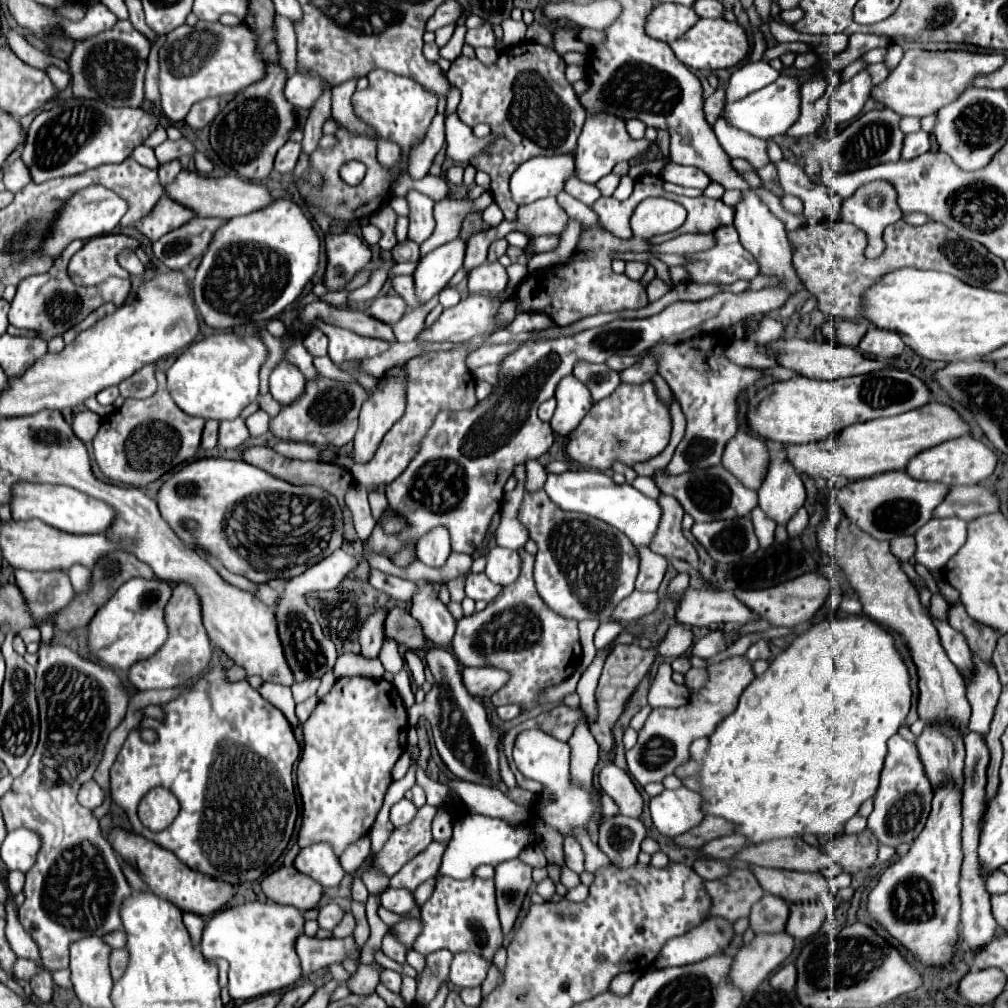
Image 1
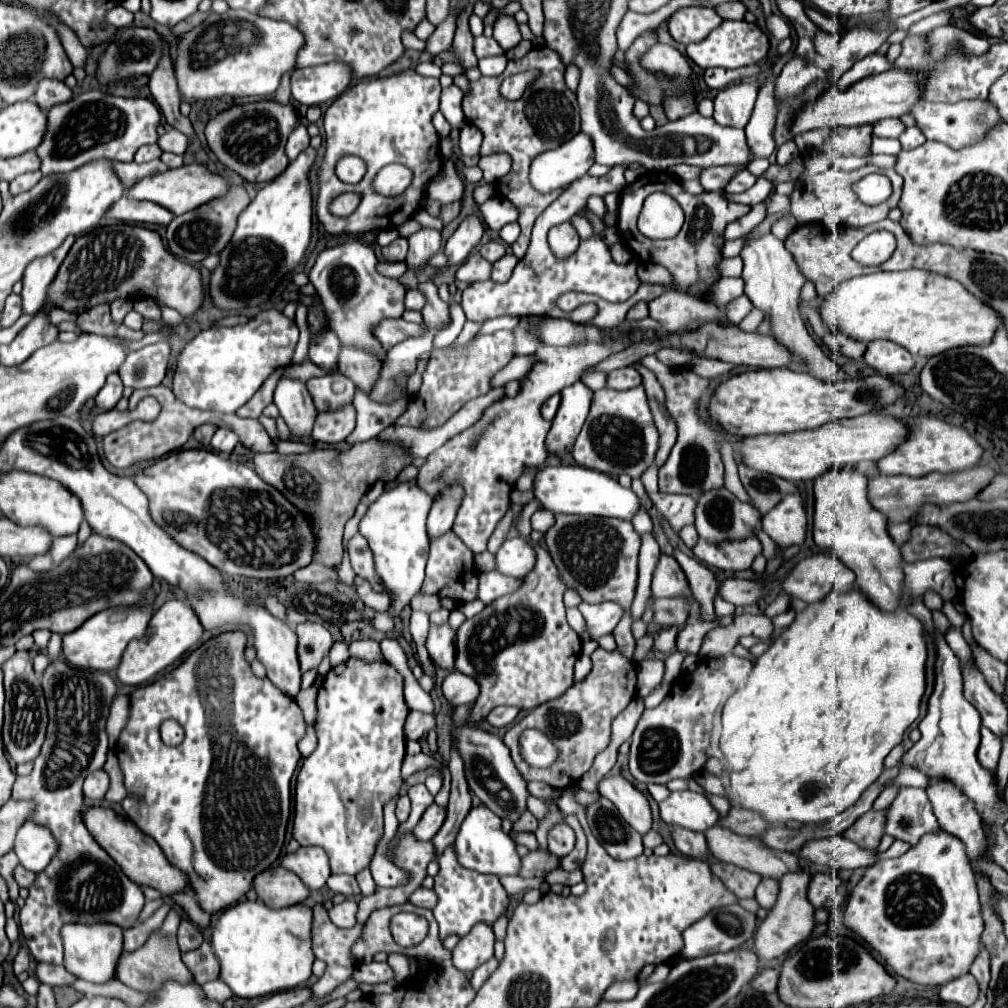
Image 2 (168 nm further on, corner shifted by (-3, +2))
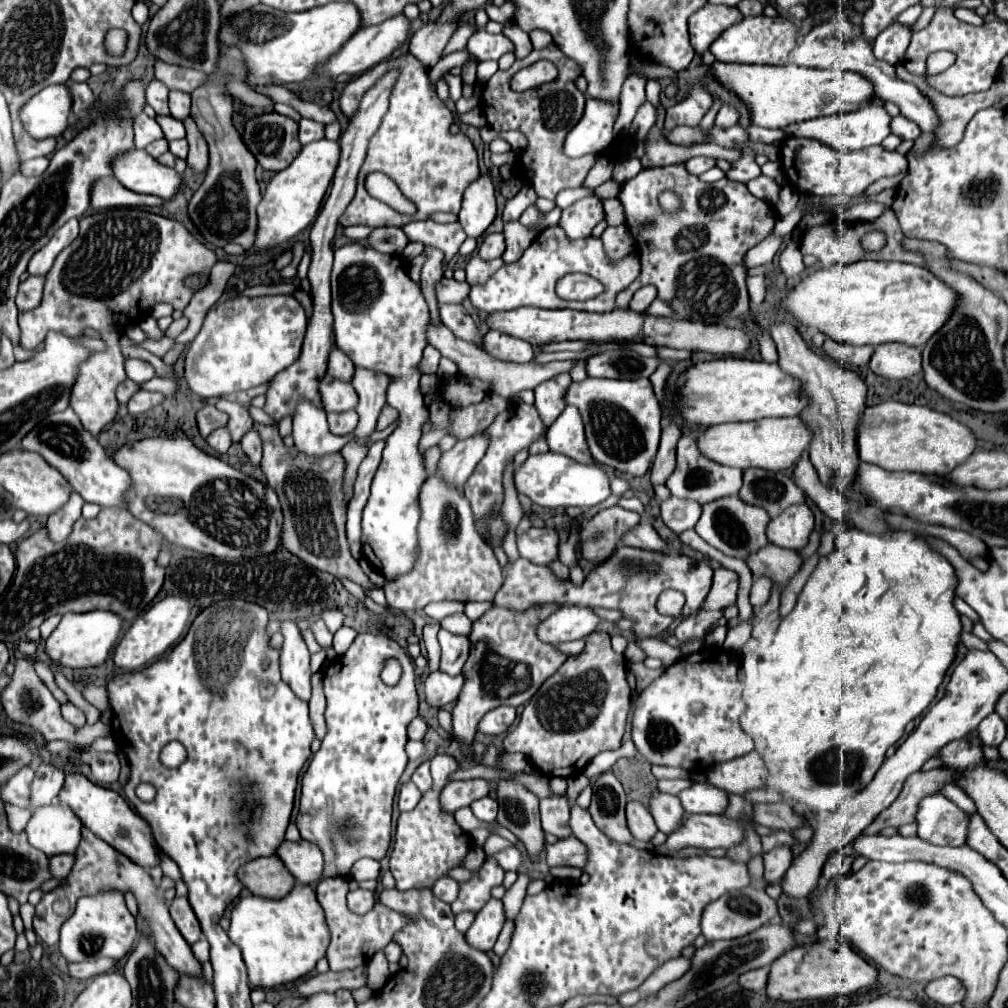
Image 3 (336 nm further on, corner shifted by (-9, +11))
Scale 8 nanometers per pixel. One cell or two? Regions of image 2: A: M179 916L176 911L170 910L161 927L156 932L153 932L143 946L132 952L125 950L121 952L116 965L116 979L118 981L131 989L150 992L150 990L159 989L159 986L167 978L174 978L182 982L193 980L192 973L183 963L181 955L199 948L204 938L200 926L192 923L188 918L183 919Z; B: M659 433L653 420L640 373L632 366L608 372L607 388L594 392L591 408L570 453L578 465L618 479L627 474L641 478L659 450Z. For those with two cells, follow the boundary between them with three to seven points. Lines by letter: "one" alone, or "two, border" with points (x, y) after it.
A: two, border (182, 918), (176, 933), (177, 945), (182, 953)
B: two, border (641, 384), (639, 383), (626, 389), (607, 388)

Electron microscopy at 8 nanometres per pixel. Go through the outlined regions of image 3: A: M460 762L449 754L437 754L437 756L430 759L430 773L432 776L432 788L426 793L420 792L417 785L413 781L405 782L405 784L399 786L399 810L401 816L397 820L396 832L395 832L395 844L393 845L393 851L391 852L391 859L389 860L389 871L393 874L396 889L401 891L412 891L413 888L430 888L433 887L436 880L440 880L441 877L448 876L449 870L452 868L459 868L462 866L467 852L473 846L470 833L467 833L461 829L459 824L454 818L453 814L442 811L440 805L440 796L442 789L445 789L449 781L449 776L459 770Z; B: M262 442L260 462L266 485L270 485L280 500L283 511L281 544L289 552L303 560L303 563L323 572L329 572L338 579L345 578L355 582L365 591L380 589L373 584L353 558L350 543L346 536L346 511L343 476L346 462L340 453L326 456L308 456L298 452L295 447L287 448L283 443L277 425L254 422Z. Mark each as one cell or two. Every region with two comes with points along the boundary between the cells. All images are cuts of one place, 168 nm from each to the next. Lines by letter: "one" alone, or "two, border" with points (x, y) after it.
A: two, border (422, 793), (420, 800), (414, 807), (401, 813)
B: one

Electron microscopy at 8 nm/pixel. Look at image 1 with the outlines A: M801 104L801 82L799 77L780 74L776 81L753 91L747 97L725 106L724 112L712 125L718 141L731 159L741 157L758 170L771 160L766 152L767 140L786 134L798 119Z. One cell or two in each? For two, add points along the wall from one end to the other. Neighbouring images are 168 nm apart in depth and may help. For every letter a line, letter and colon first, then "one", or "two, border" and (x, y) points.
A: two, border (724, 111), (727, 119), (734, 126), (766, 140)

